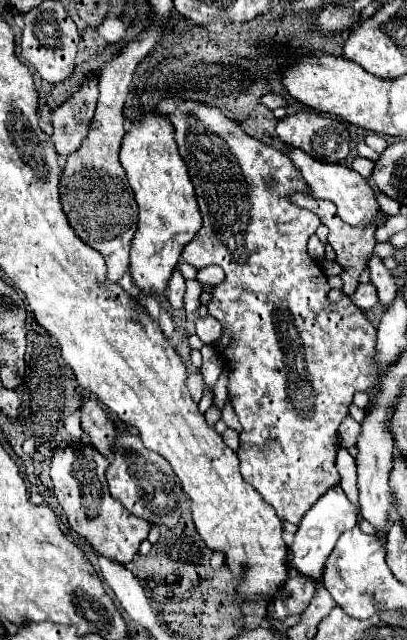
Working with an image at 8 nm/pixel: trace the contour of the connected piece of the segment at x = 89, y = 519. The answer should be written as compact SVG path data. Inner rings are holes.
M80 443L80 445L68 445L64 449L54 447L52 449L52 461L50 461L50 477L54 483L54 495L58 503L72 525L72 529L86 537L86 541L104 557L116 559L120 563L130 563L132 557L138 553L140 543L148 537L148 531L152 525L148 525L146 519L136 517L124 509L108 491L106 481L106 469L110 467L110 461L100 455L94 447Z

